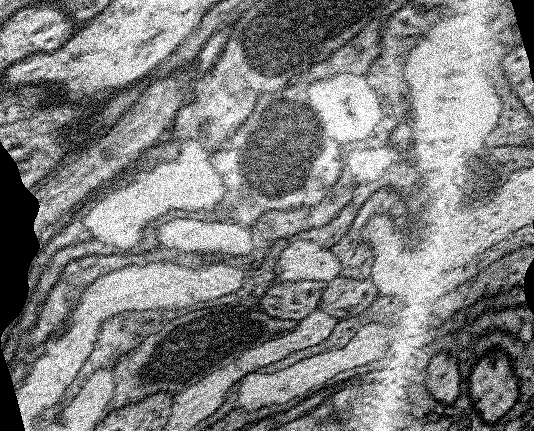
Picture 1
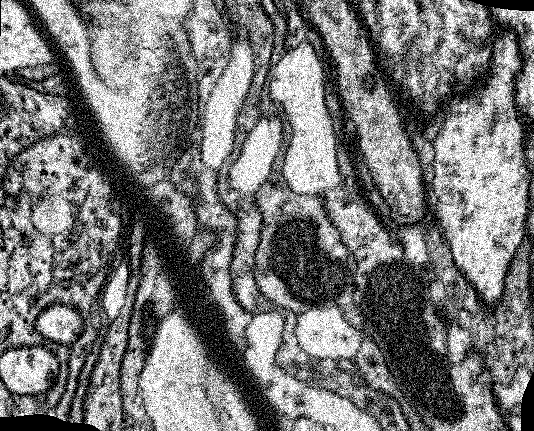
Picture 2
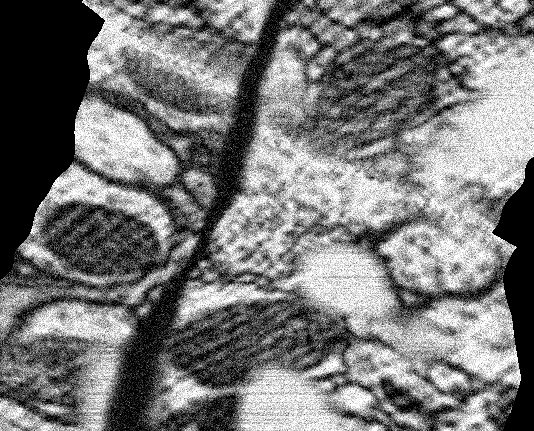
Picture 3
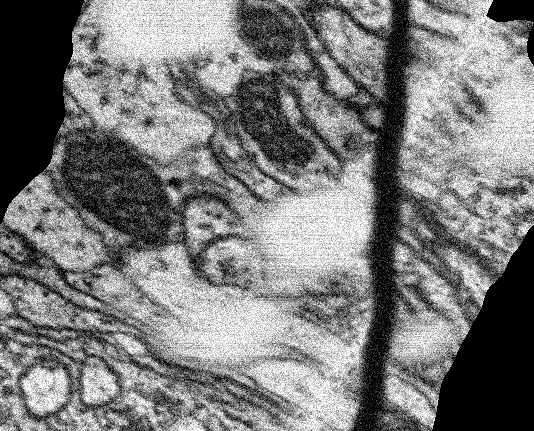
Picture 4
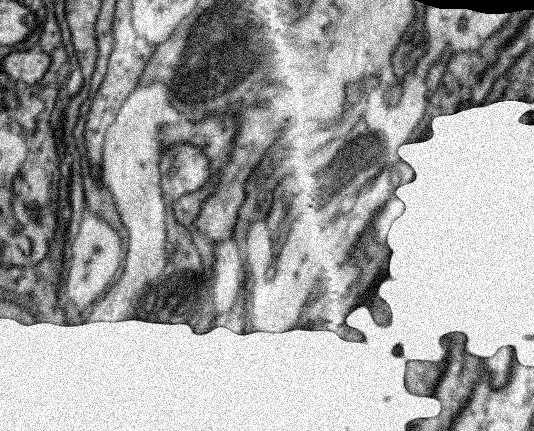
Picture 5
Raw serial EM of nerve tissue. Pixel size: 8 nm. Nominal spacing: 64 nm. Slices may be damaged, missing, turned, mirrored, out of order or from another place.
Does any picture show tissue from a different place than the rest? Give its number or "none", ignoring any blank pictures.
3

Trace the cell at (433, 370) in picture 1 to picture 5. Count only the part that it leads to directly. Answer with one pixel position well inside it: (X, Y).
(27, 67)

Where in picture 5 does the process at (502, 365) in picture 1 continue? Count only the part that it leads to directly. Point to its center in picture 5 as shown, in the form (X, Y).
(3, 22)

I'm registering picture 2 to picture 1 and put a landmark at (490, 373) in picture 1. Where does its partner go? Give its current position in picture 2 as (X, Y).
(46, 375)

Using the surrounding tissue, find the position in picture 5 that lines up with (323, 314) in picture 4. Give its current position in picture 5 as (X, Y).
(177, 246)

